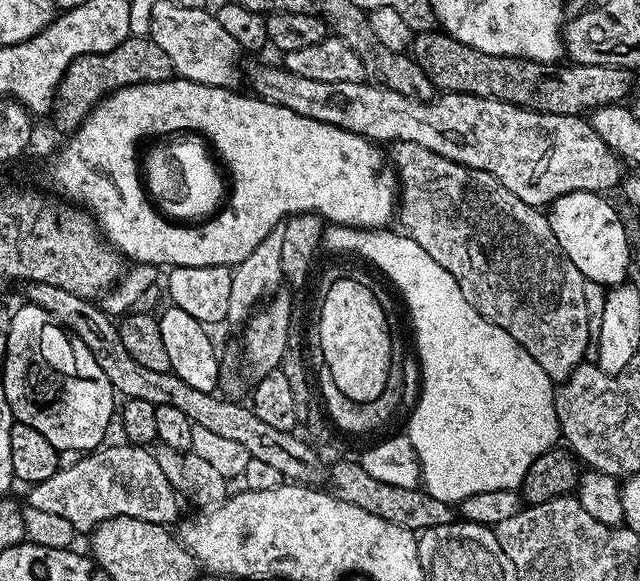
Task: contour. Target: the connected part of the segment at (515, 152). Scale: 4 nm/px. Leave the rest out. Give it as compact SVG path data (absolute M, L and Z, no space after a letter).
M278 64L255 66L249 73L249 85L253 88L250 90L262 101L282 105L307 119L351 131L374 143L419 143L419 147L427 147L427 151L435 151L435 155L443 155L472 169L487 171L495 175L495 179L499 179L499 183L511 191L511 195L519 195L519 199L528 205L545 207L556 197L568 193L604 194L609 191L605 189L616 190L623 180L622 158L611 147L607 147L603 139L599 139L592 124L581 115L540 113L470 93L442 92L432 100L420 101L415 97L404 97L395 90L386 89L383 84L370 83L368 80L359 83L322 83L320 79L303 79L303 75L295 75Z

